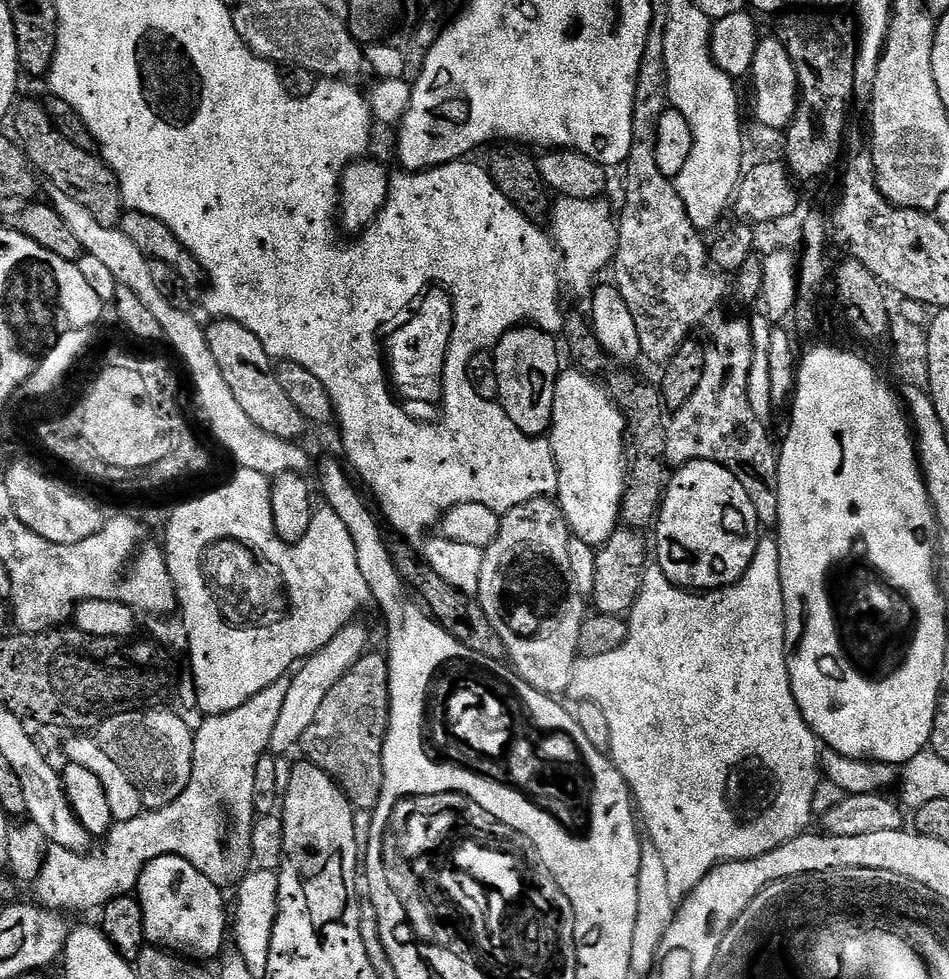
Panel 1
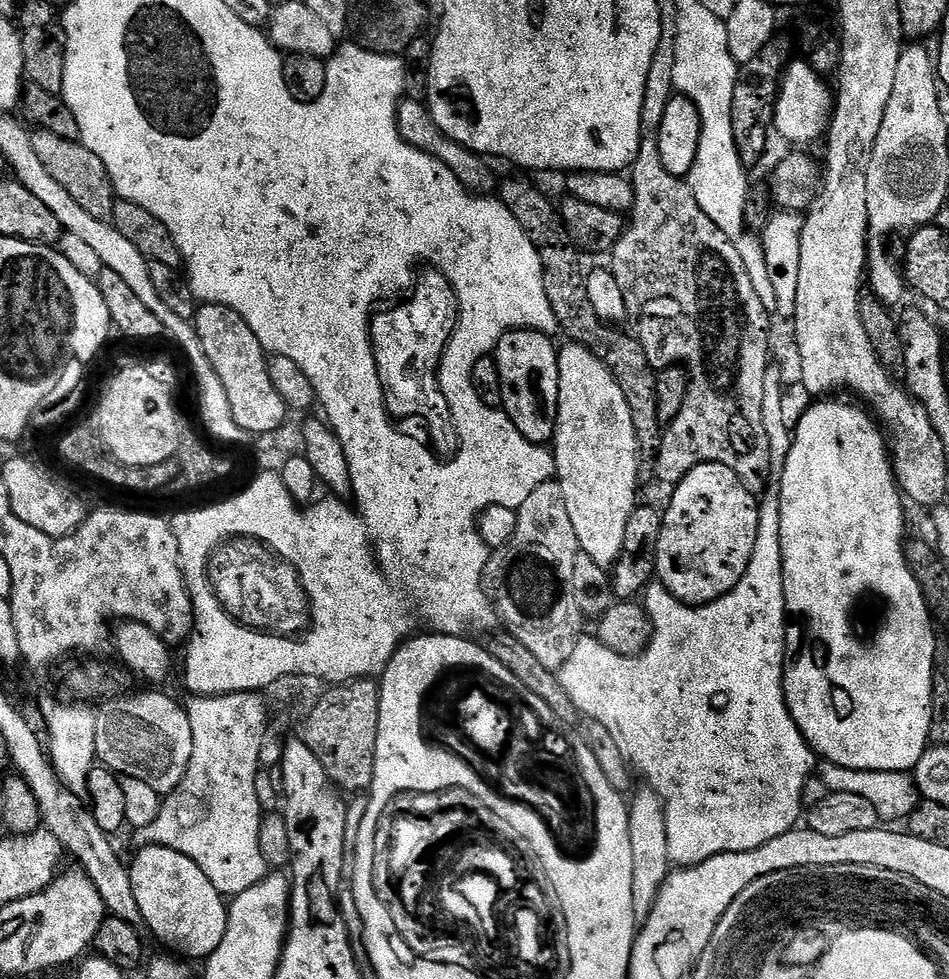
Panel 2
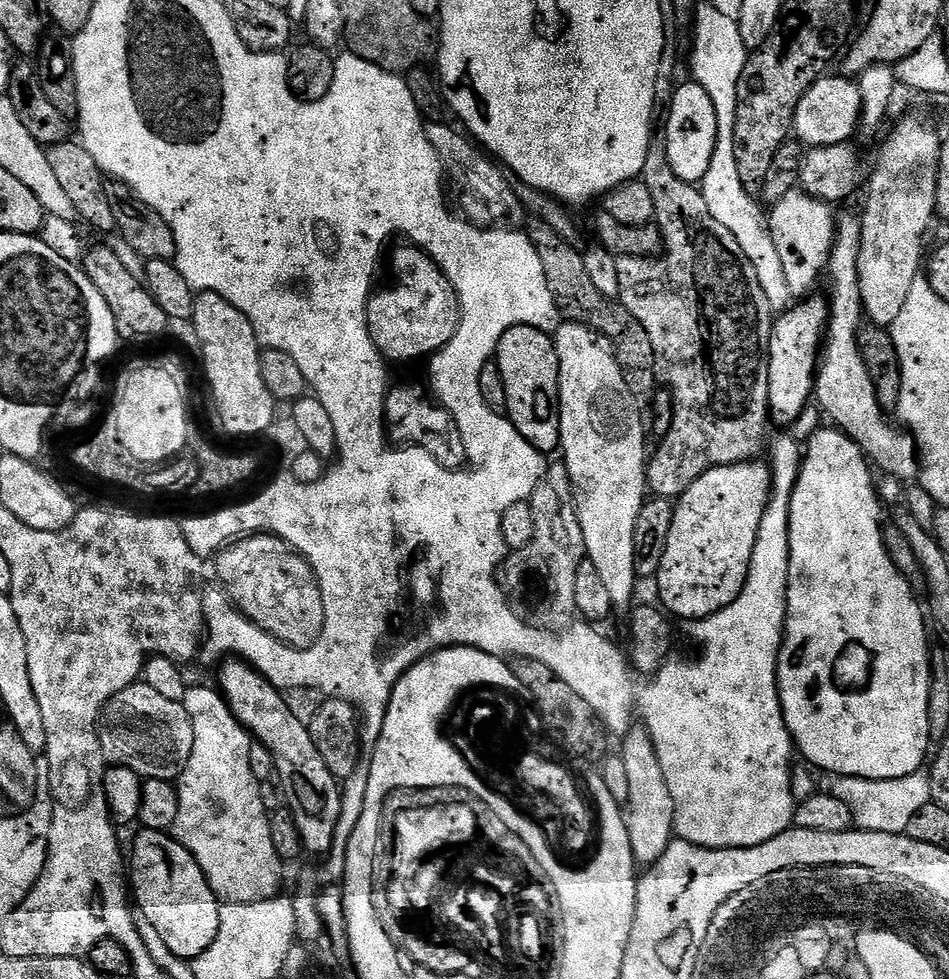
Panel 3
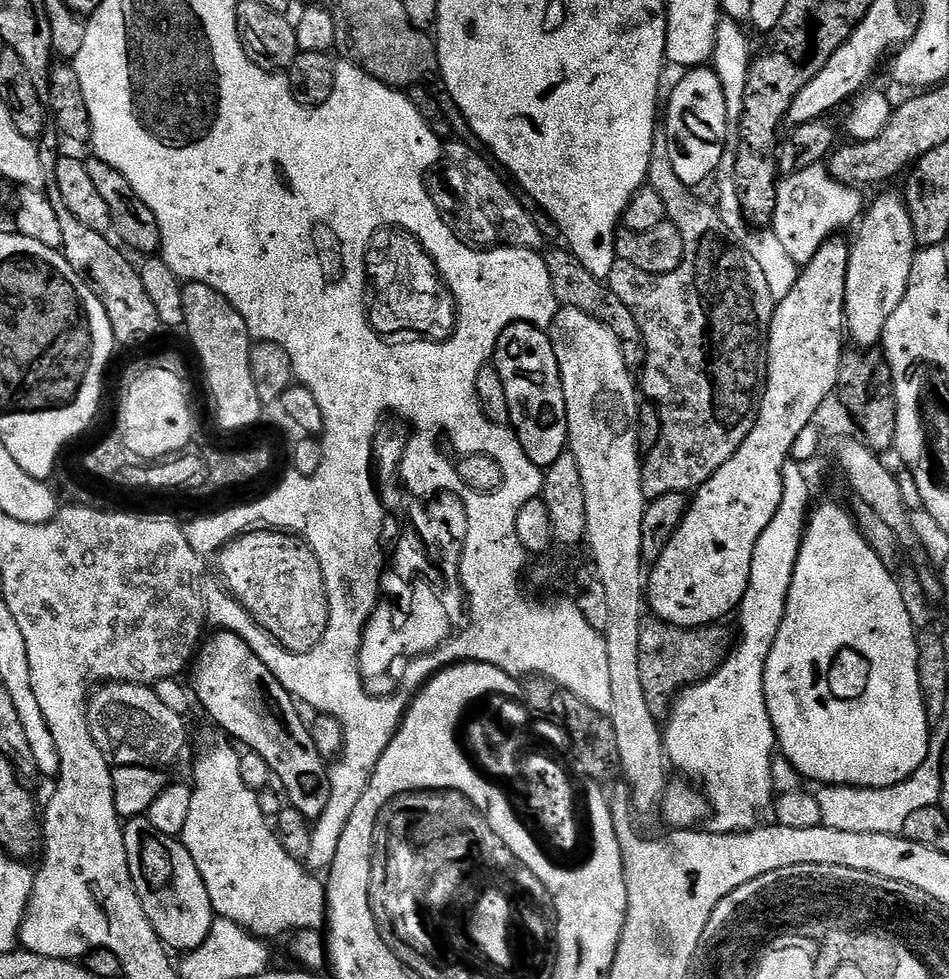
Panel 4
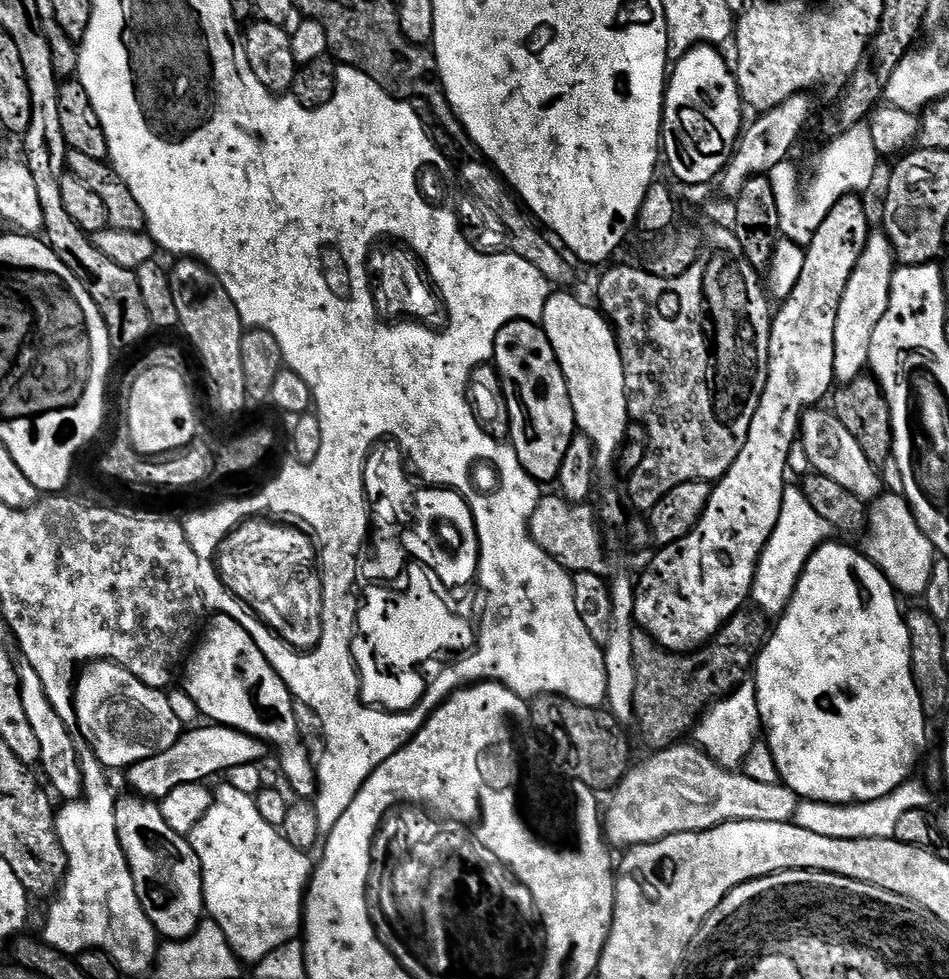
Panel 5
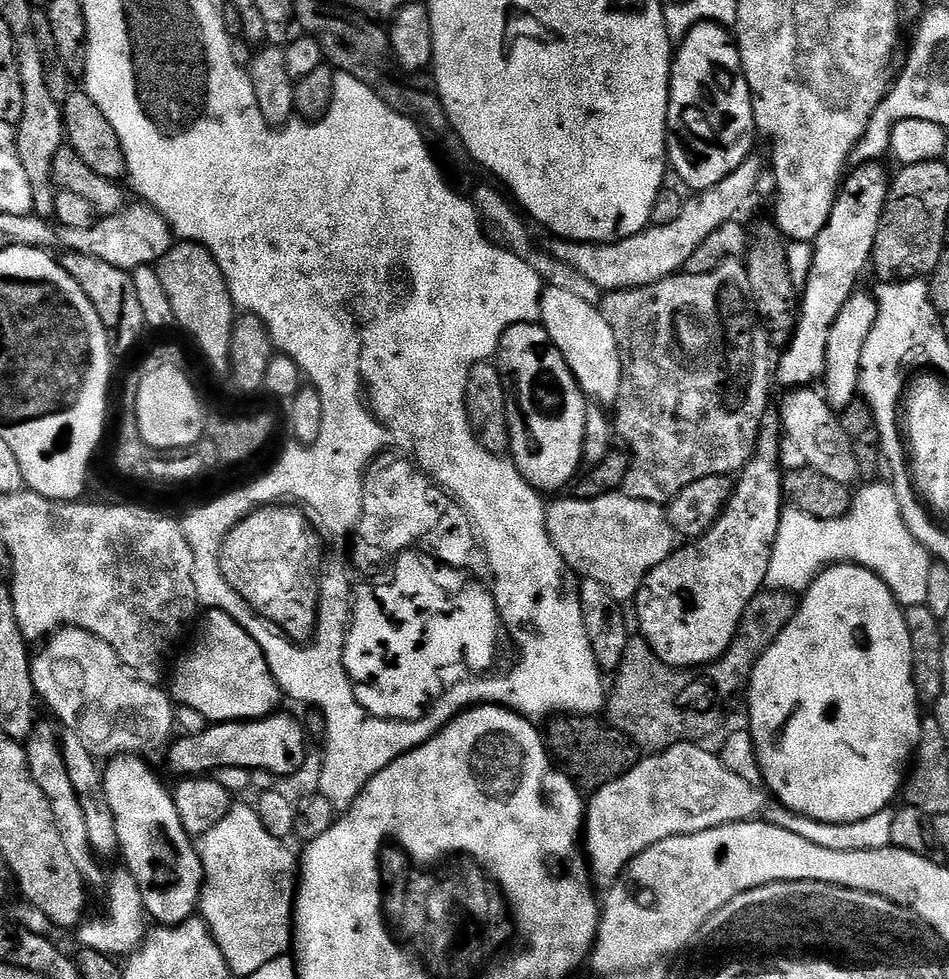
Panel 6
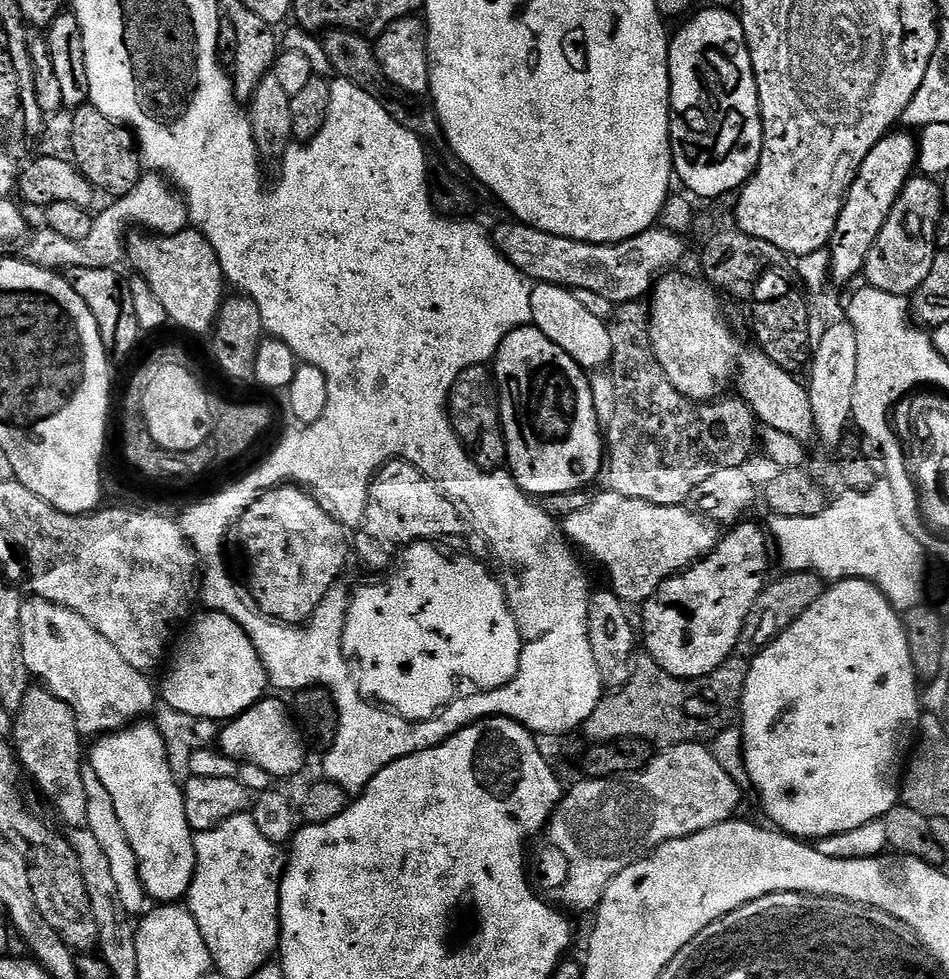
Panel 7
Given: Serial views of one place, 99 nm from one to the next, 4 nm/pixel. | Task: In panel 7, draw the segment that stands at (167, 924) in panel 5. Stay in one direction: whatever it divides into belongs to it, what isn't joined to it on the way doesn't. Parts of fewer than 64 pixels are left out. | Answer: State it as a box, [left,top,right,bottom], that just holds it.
[90,722,196,905]

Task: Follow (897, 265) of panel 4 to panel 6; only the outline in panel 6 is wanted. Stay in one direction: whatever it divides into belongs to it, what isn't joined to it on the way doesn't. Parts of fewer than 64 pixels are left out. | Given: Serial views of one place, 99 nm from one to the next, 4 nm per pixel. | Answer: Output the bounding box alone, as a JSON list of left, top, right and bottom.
[822,290,877,410]

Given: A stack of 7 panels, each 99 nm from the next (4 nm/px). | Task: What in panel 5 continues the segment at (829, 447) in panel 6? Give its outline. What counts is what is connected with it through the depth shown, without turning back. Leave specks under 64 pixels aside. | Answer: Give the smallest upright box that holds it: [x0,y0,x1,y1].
[798,406,884,504]

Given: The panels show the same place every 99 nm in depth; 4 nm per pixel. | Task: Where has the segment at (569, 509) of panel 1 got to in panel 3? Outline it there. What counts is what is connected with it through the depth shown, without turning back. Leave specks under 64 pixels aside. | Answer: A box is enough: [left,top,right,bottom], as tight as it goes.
[554,322,646,613]

